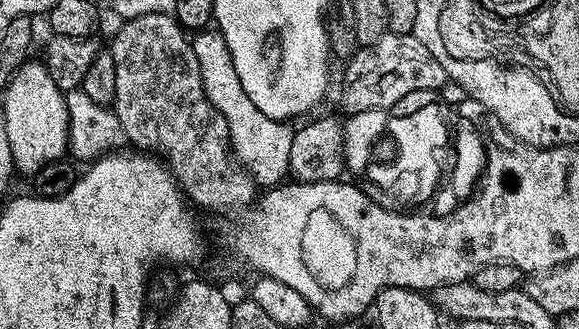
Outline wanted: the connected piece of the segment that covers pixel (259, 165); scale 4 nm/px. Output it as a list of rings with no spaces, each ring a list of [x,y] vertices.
[[[200,30],[191,37],[194,58],[198,58],[202,86],[210,102],[226,118],[228,142],[235,159],[250,173],[261,189],[276,187],[289,175],[290,142],[293,129],[287,123],[266,118],[254,102],[246,98],[240,89],[238,74],[234,74],[234,64],[222,34],[215,30]]]

